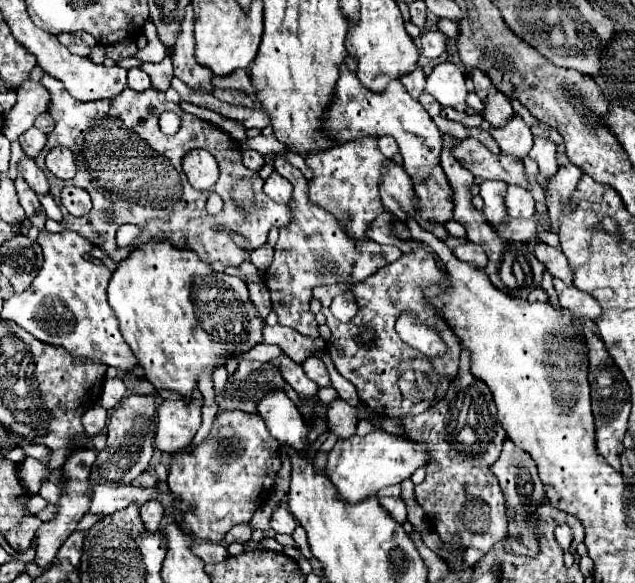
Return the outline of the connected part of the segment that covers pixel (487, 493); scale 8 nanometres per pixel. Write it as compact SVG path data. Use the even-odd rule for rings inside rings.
M467 349L461 351L459 373L451 379L447 395L425 413L403 417L399 423L407 439L425 445L429 451L427 477L423 483L415 485L415 499L423 507L431 529L443 543L453 543L457 539L461 549L475 547L487 553L507 535L503 493L489 469L497 461L507 435L497 419L489 387L471 373L471 355ZM471 419L475 421L473 427L468 426Z

